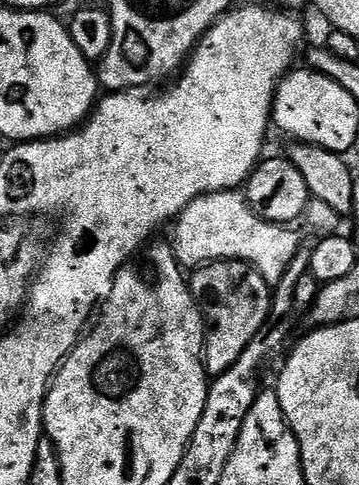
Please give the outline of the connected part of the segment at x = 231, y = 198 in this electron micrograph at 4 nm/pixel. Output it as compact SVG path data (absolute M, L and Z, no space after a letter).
M241 190L217 191L198 195L173 220L172 246L178 266L183 269L197 269L204 263L217 263L220 259L240 259L254 267L273 289L280 285L284 273L288 273L288 265L292 265L292 257L296 257L296 253L304 246L302 235L333 235L339 230L338 223L340 216L336 209L316 198L311 198L301 222L287 225L270 223L259 217L250 208L250 202Z

